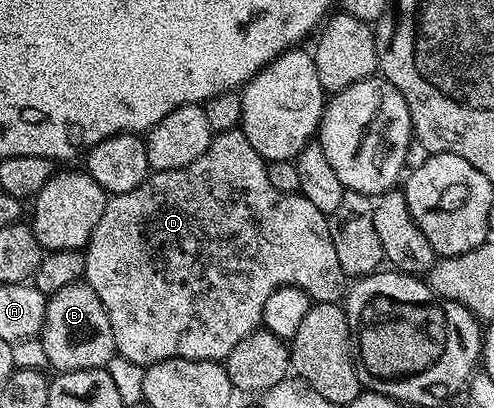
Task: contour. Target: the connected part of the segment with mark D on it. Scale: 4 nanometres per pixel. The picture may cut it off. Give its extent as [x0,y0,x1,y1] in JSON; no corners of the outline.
[83,130,345,369]

